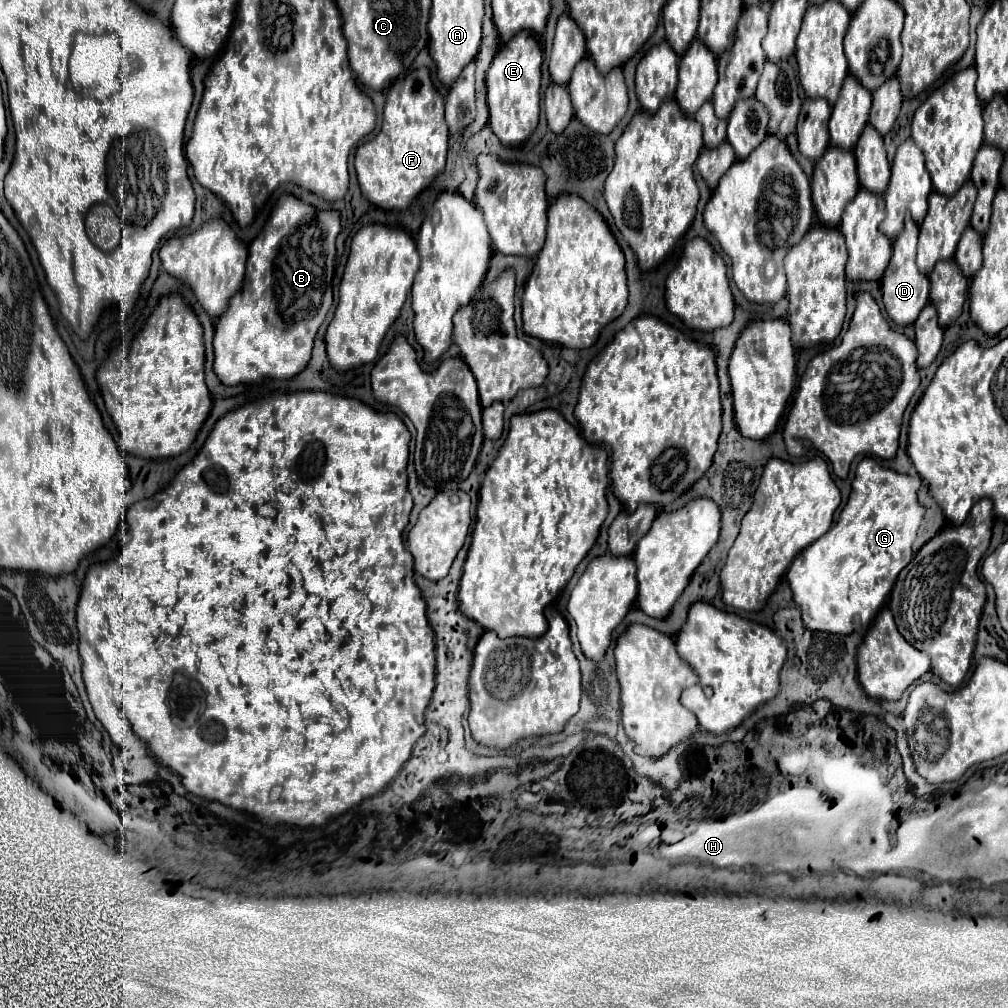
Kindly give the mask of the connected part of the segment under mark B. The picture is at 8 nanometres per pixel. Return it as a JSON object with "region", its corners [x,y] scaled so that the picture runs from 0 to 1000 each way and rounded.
{"region":[[[291,191],[275,199],[263,225],[247,243],[239,287],[213,318],[213,370],[219,380],[251,380],[263,374],[289,376],[303,366],[313,330],[330,301],[328,279],[336,229],[336,209],[316,209]]]}

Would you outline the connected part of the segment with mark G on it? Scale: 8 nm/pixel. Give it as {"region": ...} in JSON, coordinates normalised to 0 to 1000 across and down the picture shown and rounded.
{"region":[[[858,453],[852,459],[850,471],[844,479],[840,503],[832,511],[832,517],[828,519],[828,523],[820,527],[820,531],[813,533],[809,539],[797,545],[795,553],[789,555],[781,566],[781,576],[787,586],[787,594],[797,606],[797,616],[801,624],[820,628],[844,628],[848,614],[856,622],[862,622],[872,602],[876,600],[878,592],[884,588],[890,570],[906,555],[904,541],[918,511],[918,503],[910,495],[912,485],[914,485],[912,473],[878,465],[864,453]]]}

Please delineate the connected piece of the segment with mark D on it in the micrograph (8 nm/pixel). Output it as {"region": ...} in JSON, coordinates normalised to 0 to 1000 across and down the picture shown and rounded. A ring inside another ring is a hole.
{"region":[[[900,213],[898,227],[890,237],[886,239],[886,253],[880,263],[880,269],[874,277],[874,291],[876,291],[876,303],[880,313],[890,322],[904,322],[912,314],[912,309],[922,299],[922,277],[910,267],[908,263],[908,251],[910,251],[910,237],[912,237],[912,223]]]}

